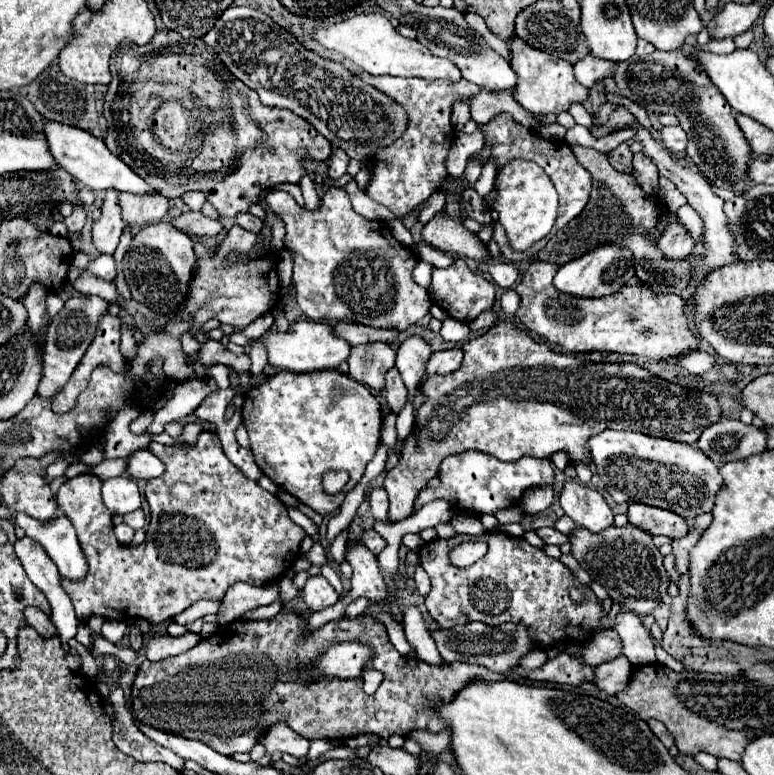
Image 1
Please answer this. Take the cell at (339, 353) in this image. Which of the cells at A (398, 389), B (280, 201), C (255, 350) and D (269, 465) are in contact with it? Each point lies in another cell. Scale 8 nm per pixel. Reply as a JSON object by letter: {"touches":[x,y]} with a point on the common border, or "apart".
{"A":"apart","B":{"touches":[318,320]},"C":{"touches":[266,349]},"D":{"touches":[308,371]}}

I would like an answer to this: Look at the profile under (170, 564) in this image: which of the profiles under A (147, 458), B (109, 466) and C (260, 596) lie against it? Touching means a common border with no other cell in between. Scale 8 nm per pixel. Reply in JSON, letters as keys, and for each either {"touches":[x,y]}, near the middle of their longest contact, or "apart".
{"A":{"touches":[161,461]},"B":{"touches":[96,475]},"C":{"touches":[247,583]}}

